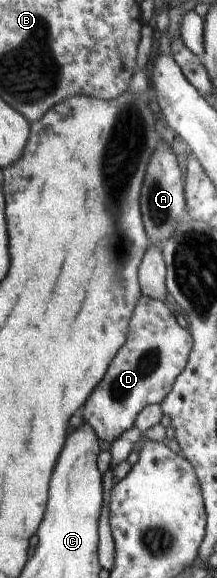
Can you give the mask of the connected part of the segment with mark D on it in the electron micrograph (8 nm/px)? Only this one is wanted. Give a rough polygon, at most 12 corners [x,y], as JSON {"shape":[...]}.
{"shape":[[140,296],[84,421],[114,443],[161,404],[193,337]]}

